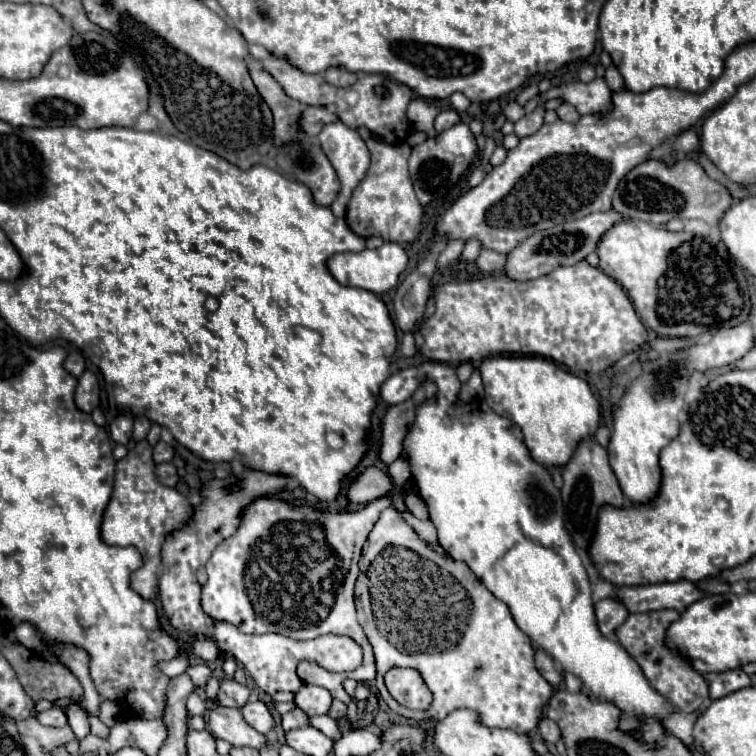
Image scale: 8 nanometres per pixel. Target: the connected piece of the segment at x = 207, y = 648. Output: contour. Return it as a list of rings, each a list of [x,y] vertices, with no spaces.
[[[199,638],[199,640],[195,642],[195,646],[193,646],[193,656],[201,658],[201,660],[205,660],[205,662],[217,660],[219,654],[221,654],[221,652],[219,652],[217,644],[215,644],[213,640],[209,640],[209,638]]]

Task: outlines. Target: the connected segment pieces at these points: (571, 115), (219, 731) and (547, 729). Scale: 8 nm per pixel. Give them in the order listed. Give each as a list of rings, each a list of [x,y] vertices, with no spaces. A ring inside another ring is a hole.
[[[563,102],[555,112],[557,112],[557,116],[559,116],[561,120],[565,120],[565,122],[577,122],[577,120],[579,120],[579,112],[577,112],[571,104],[567,104],[567,102]]]
[[[217,706],[217,708],[209,710],[207,728],[215,738],[227,740],[233,746],[261,748],[261,744],[265,744],[265,740],[267,740],[265,734],[259,734],[249,724],[245,724],[245,720],[241,718],[241,712],[237,708]]]
[[[543,718],[543,720],[539,722],[539,734],[541,734],[541,738],[543,738],[545,742],[549,742],[549,744],[555,744],[555,742],[561,738],[559,726],[557,726],[553,720],[549,720],[549,718]]]

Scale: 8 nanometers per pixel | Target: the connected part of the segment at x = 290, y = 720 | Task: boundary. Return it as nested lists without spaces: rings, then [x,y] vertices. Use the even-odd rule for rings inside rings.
[[[293,708],[291,712],[287,712],[287,714],[281,716],[281,726],[283,726],[285,732],[287,732],[287,730],[293,730],[293,728],[303,728],[303,726],[307,726],[307,724],[309,724],[309,718],[307,718],[307,714],[305,714],[303,710],[299,710],[299,708]]]

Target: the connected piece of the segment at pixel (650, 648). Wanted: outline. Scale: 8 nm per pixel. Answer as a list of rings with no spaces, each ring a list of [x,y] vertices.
[[[657,610],[657,612],[643,612],[643,614],[629,614],[627,620],[615,630],[619,644],[629,652],[629,656],[641,666],[645,678],[649,684],[673,706],[677,706],[683,712],[695,712],[703,704],[703,700],[709,696],[707,682],[701,678],[699,672],[695,672],[687,658],[675,656],[675,652],[667,650],[663,638],[667,626],[679,618],[679,612],[675,610]]]

